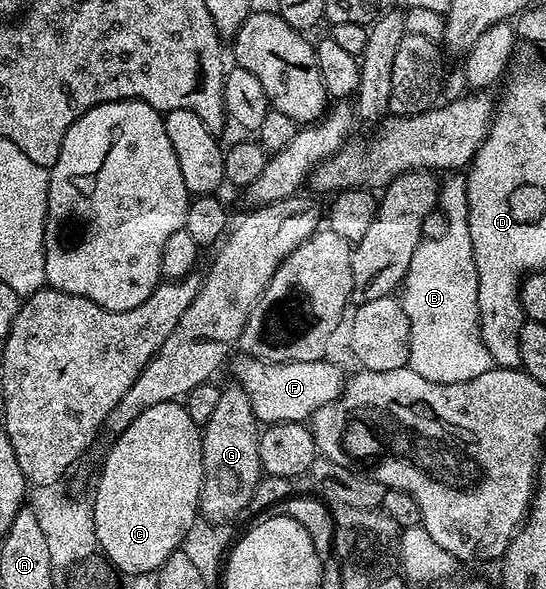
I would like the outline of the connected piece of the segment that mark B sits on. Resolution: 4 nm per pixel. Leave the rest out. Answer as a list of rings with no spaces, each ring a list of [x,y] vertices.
[[[455,170],[442,177],[437,188],[437,212],[443,215],[447,225],[440,236],[428,235],[413,250],[413,262],[409,262],[407,277],[401,288],[401,301],[409,320],[409,366],[421,378],[438,384],[469,382],[493,367],[489,350],[481,342],[479,333],[479,307],[477,306],[477,266],[473,259],[473,242],[469,238],[469,202],[467,201],[467,177]]]

